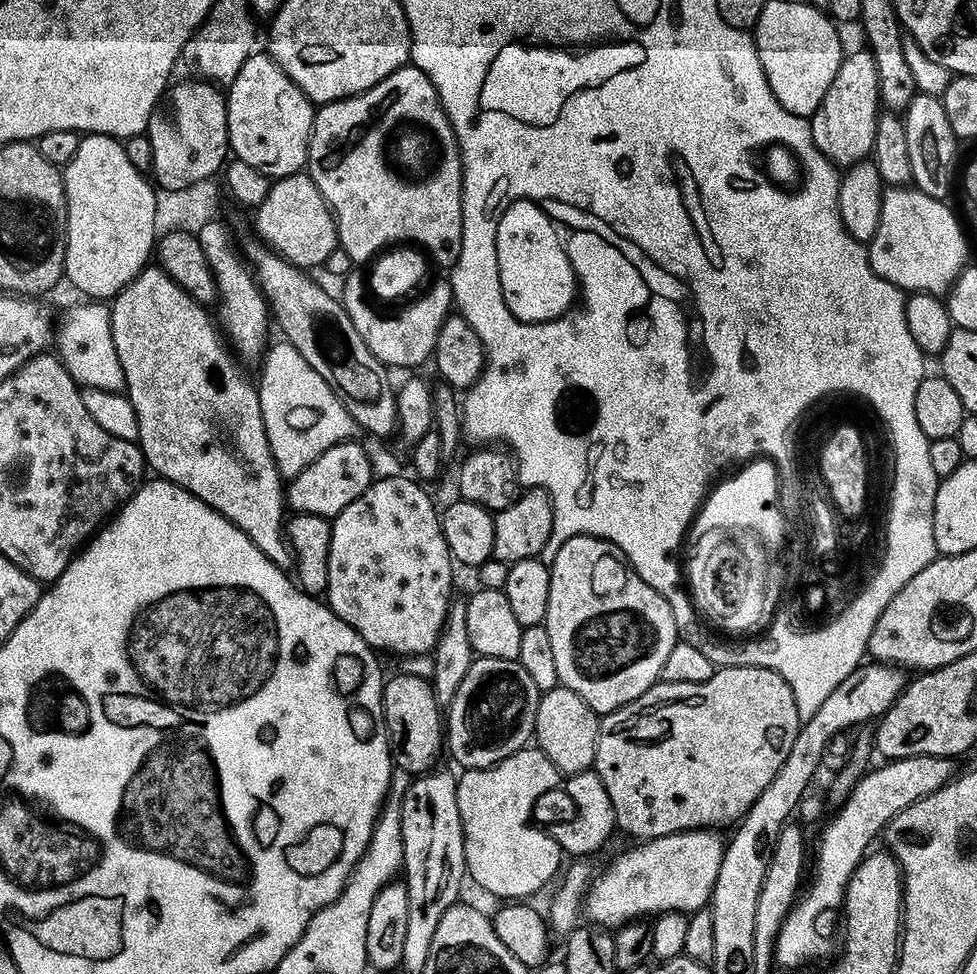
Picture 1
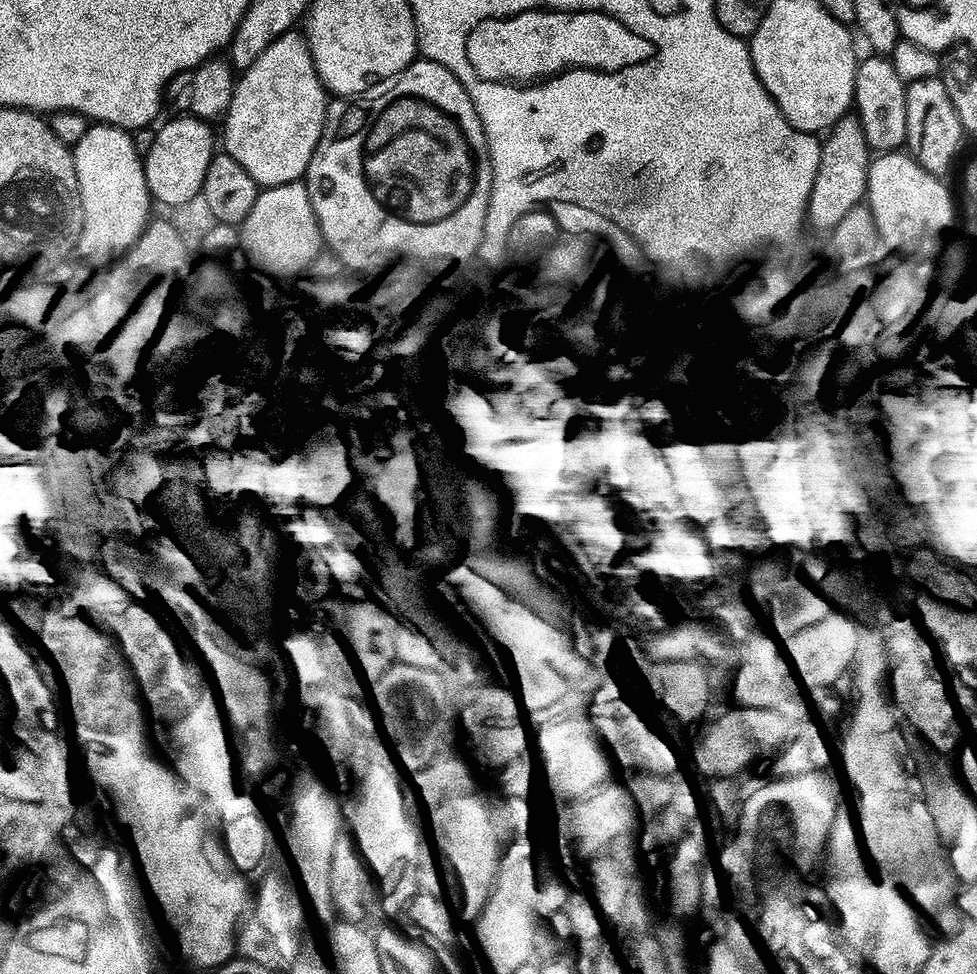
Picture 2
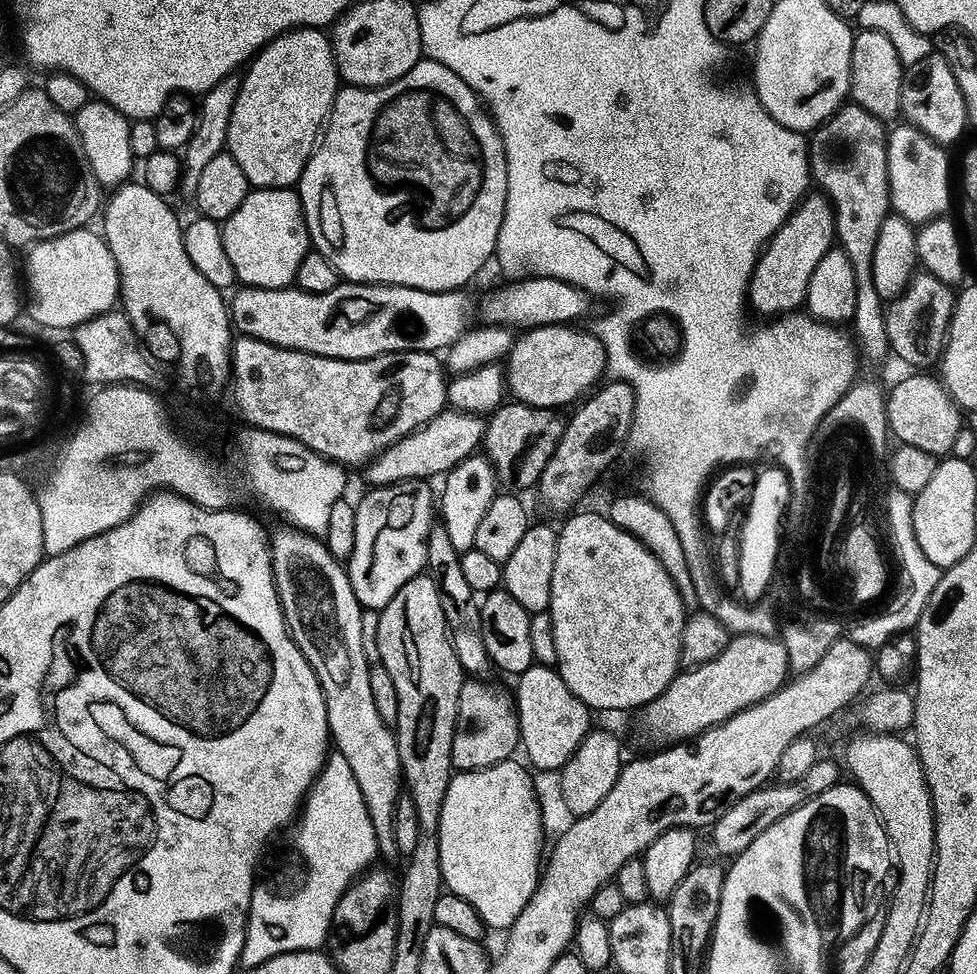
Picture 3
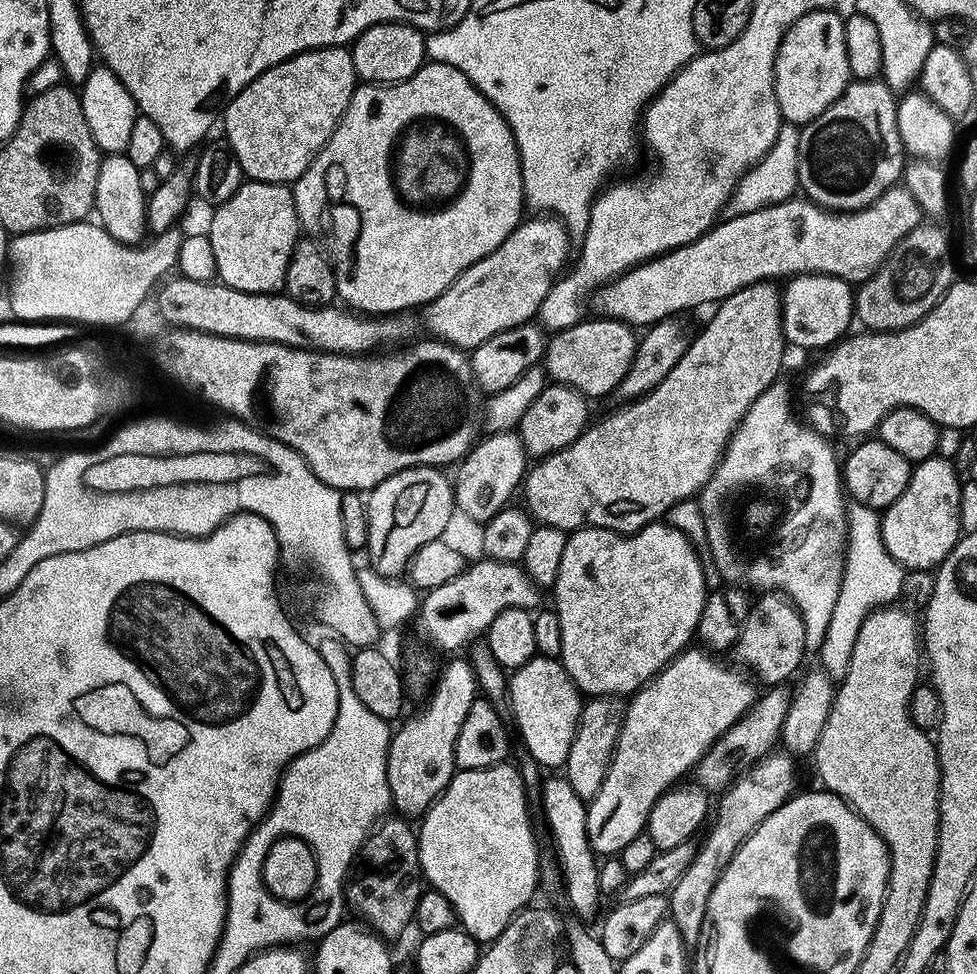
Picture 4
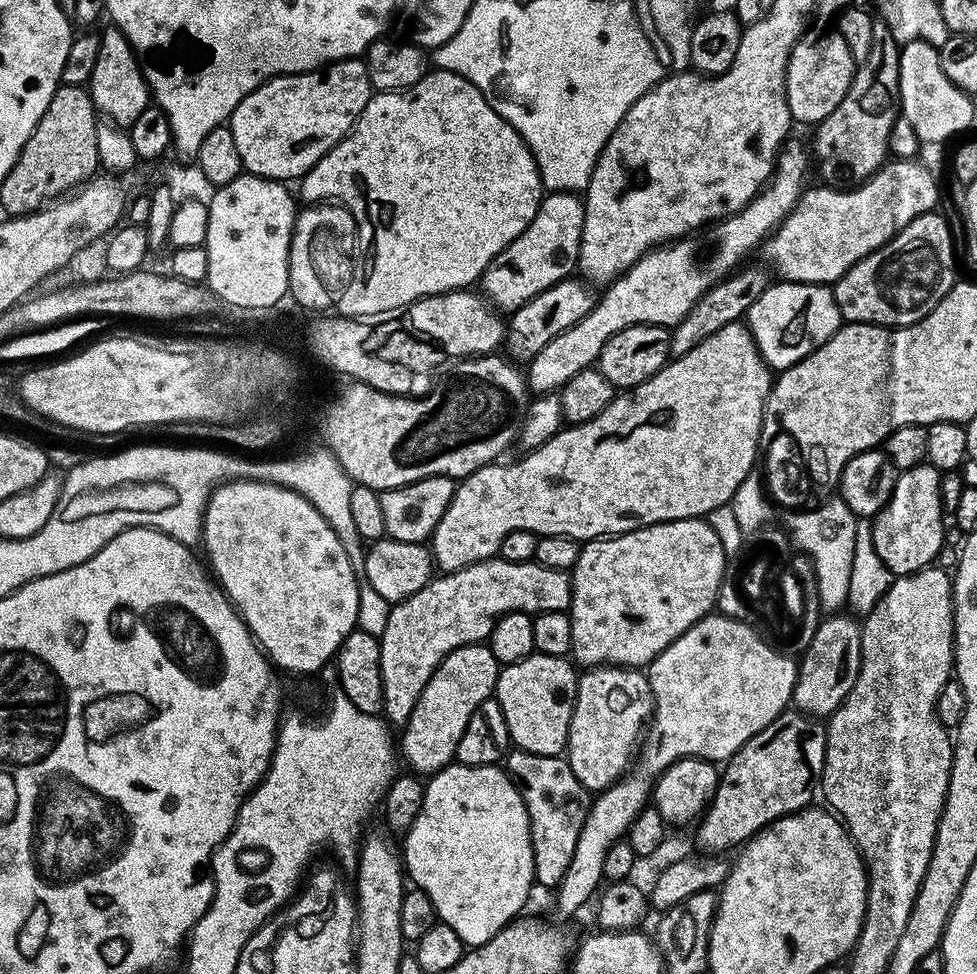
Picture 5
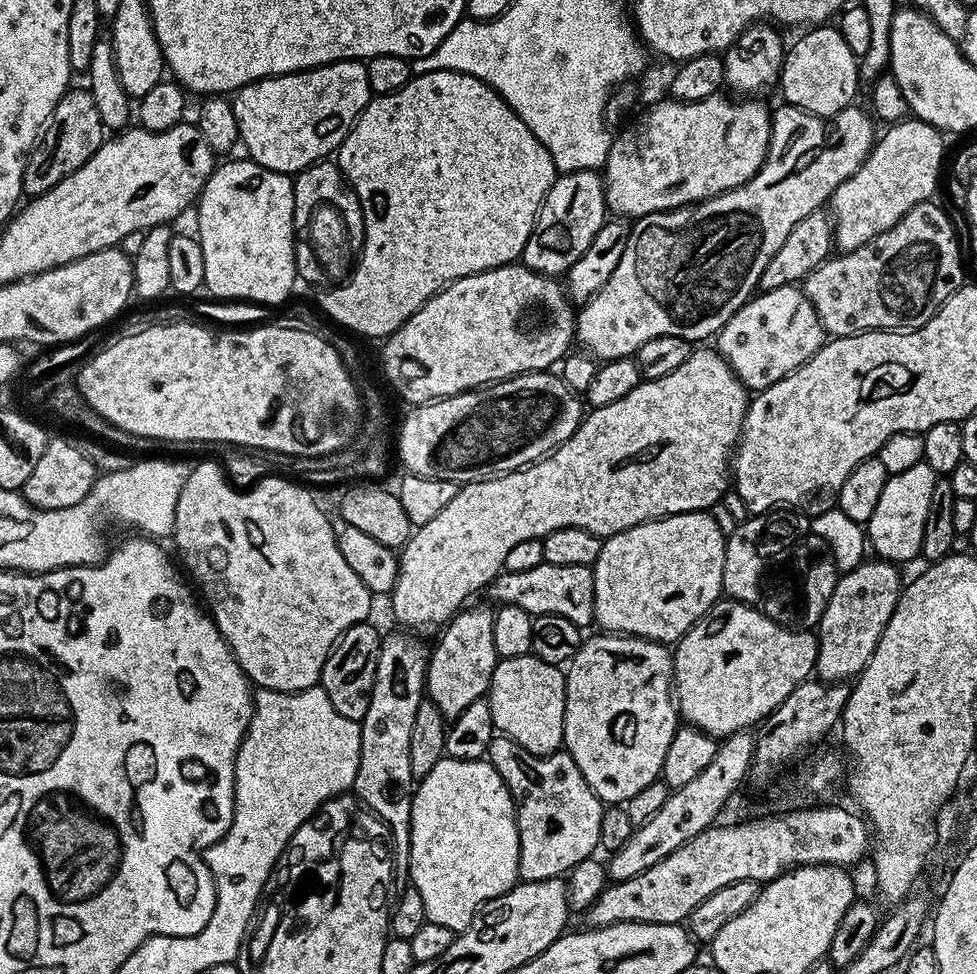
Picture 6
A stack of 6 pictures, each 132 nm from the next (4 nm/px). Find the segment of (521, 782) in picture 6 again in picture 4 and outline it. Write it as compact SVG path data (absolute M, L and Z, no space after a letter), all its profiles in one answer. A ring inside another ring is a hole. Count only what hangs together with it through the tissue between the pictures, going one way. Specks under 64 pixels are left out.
M552 774L543 781L538 799L544 803L544 820L548 823L548 832L552 835L552 844L556 847L556 856L560 859L558 876L564 880L564 890L568 894L568 904L582 916L592 916L600 908L602 895L599 888L598 857L588 841L586 822L588 810L586 801L574 794L574 786L563 775Z

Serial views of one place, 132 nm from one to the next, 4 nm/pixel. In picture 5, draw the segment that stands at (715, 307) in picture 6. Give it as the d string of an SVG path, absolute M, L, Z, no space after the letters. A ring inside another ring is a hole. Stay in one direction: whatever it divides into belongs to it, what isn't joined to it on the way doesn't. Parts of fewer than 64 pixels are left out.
M785 143L774 169L774 175L768 181L766 187L748 203L741 212L732 216L726 216L717 220L711 226L705 227L699 234L689 234L679 240L662 244L653 248L630 270L626 270L621 276L612 281L603 289L604 297L600 296L595 301L593 308L585 317L576 324L570 326L564 333L558 334L552 341L543 346L538 355L533 357L526 368L528 387L533 393L559 393L570 378L574 378L582 370L593 367L599 361L602 346L618 330L626 330L626 326L635 324L663 324L665 326L677 326L691 314L691 310L708 291L716 284L732 276L745 263L743 261L752 251L759 249L764 241L771 237L779 228L782 221L790 215L792 208L800 200L806 189L808 180L808 164L810 168L810 152L807 147L800 144Z

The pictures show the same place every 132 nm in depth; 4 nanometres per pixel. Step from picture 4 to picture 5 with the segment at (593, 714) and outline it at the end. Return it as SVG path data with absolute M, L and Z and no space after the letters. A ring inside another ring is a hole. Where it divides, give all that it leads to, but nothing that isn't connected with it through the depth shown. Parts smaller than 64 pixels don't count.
M592 666L585 672L588 673L576 682L566 759L581 786L599 794L629 771L642 736L640 723L649 719L652 698L643 671L623 666Z

